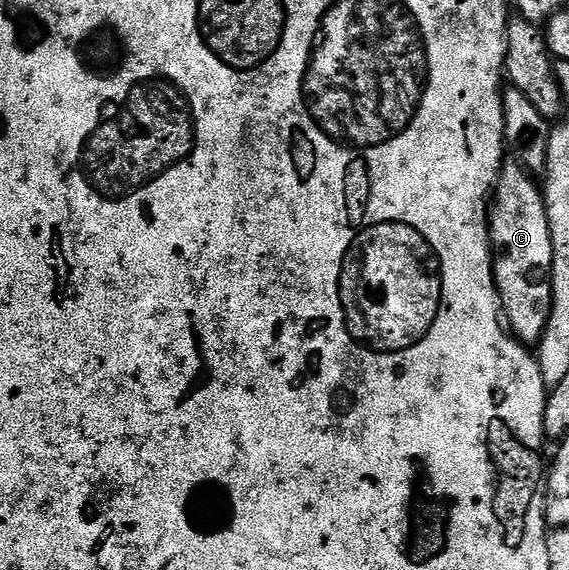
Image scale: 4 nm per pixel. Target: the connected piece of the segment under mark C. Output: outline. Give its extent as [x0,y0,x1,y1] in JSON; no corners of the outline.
[489,160,553,344]

